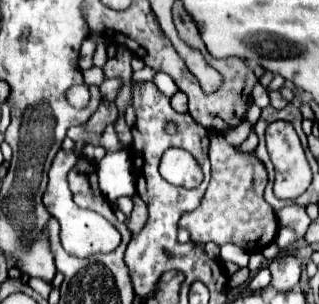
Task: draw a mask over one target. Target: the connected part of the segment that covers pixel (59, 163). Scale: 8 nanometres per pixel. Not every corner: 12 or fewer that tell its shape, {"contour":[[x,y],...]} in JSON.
{"contour":[[57,152],[43,194],[71,256],[113,252],[117,228],[73,202],[77,152]]}

